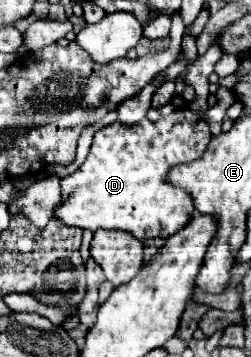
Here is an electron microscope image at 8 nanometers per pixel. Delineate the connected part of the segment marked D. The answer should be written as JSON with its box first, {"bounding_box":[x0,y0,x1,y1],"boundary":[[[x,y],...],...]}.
{"bounding_box":[53,108,211,240],"boundary":[[[189,108],[175,109],[170,115],[159,119],[149,120],[143,118],[141,122],[127,126],[121,120],[115,120],[113,124],[101,128],[91,144],[89,156],[83,162],[79,170],[65,176],[61,180],[61,204],[55,208],[53,216],[61,220],[65,226],[77,226],[87,228],[91,232],[105,228],[105,230],[125,230],[137,240],[147,238],[169,238],[175,232],[179,232],[193,214],[193,204],[187,192],[181,188],[175,188],[173,184],[165,182],[165,174],[175,164],[189,164],[203,156],[211,132],[207,122]]]}

